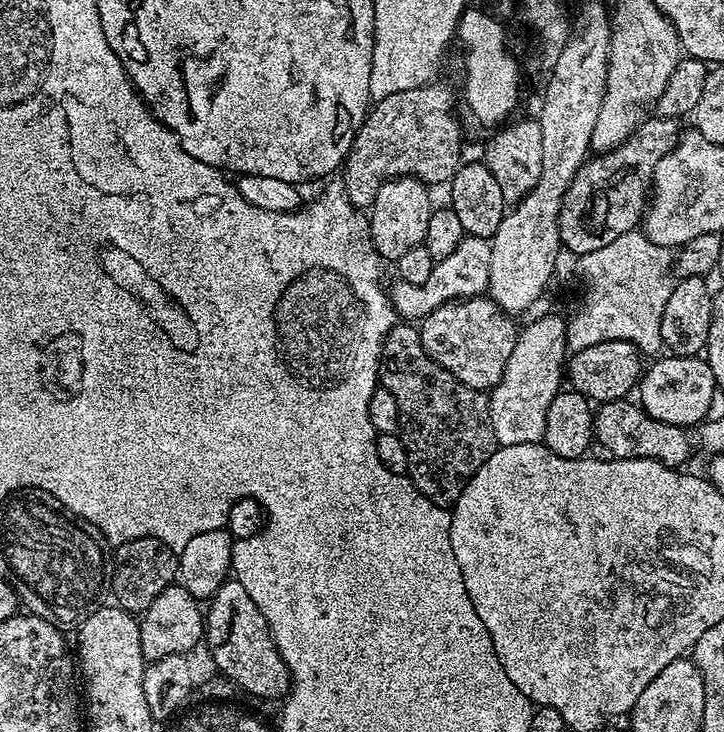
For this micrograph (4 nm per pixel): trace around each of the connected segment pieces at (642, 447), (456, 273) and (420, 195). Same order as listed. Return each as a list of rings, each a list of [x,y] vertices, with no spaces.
[[[625,398],[623,400],[611,400],[608,404],[601,404],[595,409],[594,412],[594,440],[597,445],[607,448],[610,450],[610,454],[613,458],[617,460],[657,460],[660,464],[665,464],[667,468],[680,468],[681,466],[687,465],[684,464],[692,456],[692,444],[694,448],[694,440],[688,437],[689,429],[687,427],[681,426],[679,424],[667,424],[661,420],[655,420],[650,418],[650,414],[646,414],[643,408],[640,407],[639,403],[633,402],[631,404],[631,399]]]
[[[465,235],[464,240],[462,242],[458,242],[458,250],[454,250],[451,254],[446,258],[442,258],[441,260],[436,261],[436,265],[434,266],[434,270],[430,270],[430,278],[426,282],[422,282],[422,286],[410,286],[409,284],[401,284],[399,282],[393,283],[393,288],[390,288],[390,295],[392,298],[392,304],[396,307],[396,315],[397,317],[403,318],[408,322],[419,322],[424,319],[424,317],[428,316],[434,310],[438,310],[443,306],[443,304],[450,304],[457,300],[471,300],[474,296],[482,296],[485,295],[488,291],[488,271],[490,270],[490,250],[492,249],[491,243],[487,240],[483,240],[482,238],[478,238],[477,236],[469,236]]]
[[[400,176],[397,180],[388,180],[380,189],[370,205],[368,229],[376,252],[384,262],[395,262],[406,254],[406,250],[414,250],[414,246],[423,244],[426,238],[426,226],[430,223],[430,214],[434,201],[429,185],[423,184],[412,176]]]

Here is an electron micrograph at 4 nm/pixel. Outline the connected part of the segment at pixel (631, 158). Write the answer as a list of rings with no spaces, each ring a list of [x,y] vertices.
[[[653,115],[645,119],[638,131],[613,152],[593,155],[581,164],[560,207],[562,244],[573,252],[573,257],[599,250],[641,223],[652,175],[658,162],[662,162],[664,155],[680,141],[680,124],[679,119],[665,120],[662,116]]]

